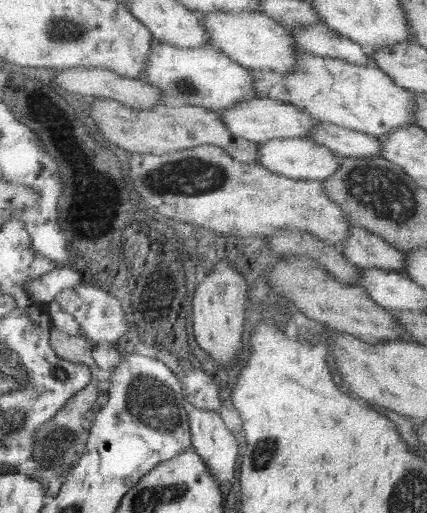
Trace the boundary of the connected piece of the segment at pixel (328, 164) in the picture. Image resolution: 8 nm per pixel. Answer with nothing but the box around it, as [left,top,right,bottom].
[258,137,342,180]

